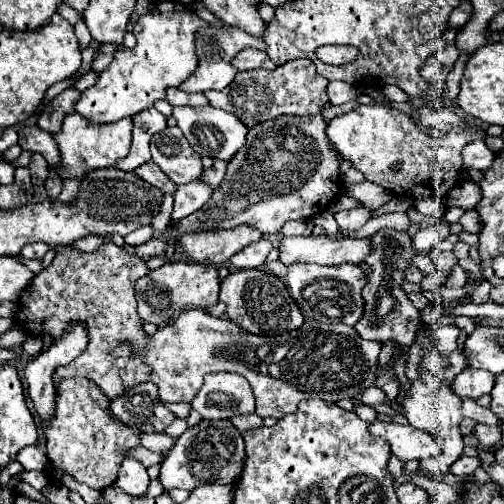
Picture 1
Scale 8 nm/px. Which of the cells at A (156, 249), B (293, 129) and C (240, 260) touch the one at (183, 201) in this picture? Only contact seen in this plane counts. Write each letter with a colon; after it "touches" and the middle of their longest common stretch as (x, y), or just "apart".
A: apart
B: touches (197, 209)
C: apart

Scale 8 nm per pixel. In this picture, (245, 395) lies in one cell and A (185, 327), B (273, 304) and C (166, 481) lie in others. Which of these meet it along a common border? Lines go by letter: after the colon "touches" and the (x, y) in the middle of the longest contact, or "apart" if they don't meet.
A: touches (231, 372)
B: apart
C: touches (216, 419)

